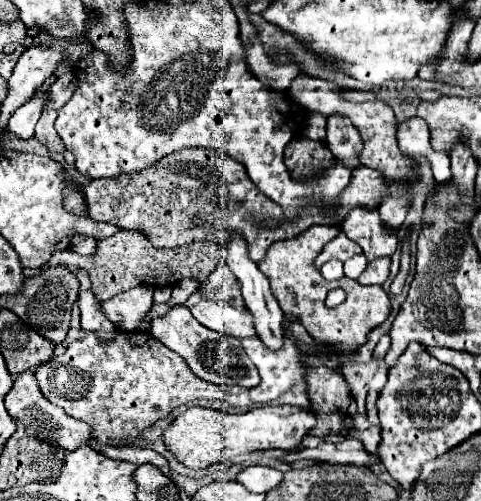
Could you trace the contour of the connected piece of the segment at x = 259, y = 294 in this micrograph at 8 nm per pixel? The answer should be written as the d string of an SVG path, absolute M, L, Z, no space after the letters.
M231 231L229 233L229 241L227 241L227 265L233 271L233 275L239 279L241 283L241 293L245 299L247 309L255 315L255 329L261 337L261 341L269 347L269 349L279 349L279 345L283 345L283 335L281 335L281 321L283 321L283 311L279 307L279 303L275 301L275 297L269 291L269 281L267 277L259 271L257 263L249 259L249 249L247 249L247 241L239 231Z

